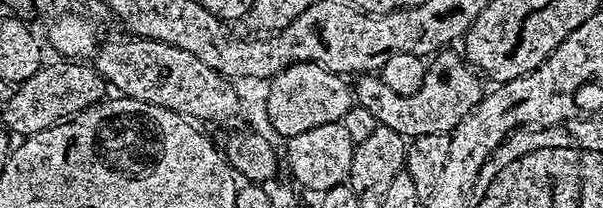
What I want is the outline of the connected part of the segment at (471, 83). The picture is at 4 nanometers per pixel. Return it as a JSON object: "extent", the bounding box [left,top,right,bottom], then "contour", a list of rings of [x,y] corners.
{"extent":[354,48,485,139],"contour":[[[451,48],[440,49],[438,53],[432,62],[426,63],[421,88],[417,88],[413,96],[397,96],[393,88],[385,88],[378,76],[368,72],[354,79],[354,101],[371,113],[378,125],[393,128],[393,132],[403,135],[404,139],[430,134],[450,135],[455,125],[483,99],[485,86],[479,83],[480,75],[468,65],[462,53],[454,54]]]}

